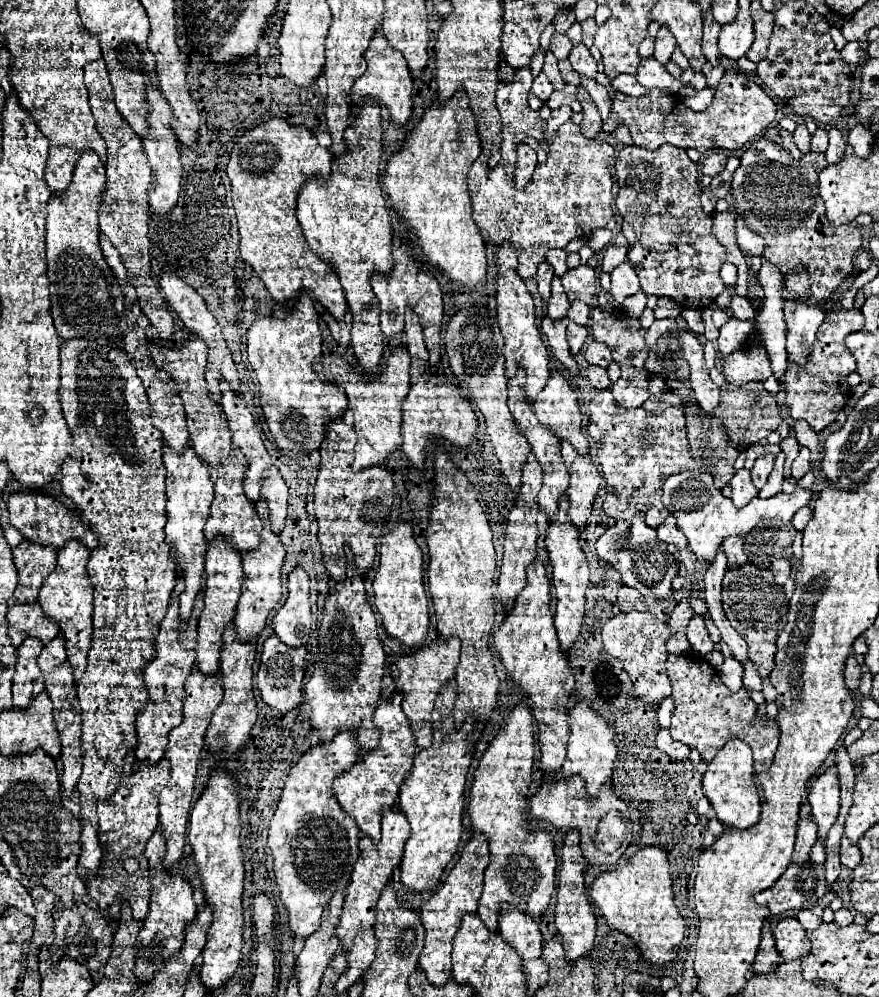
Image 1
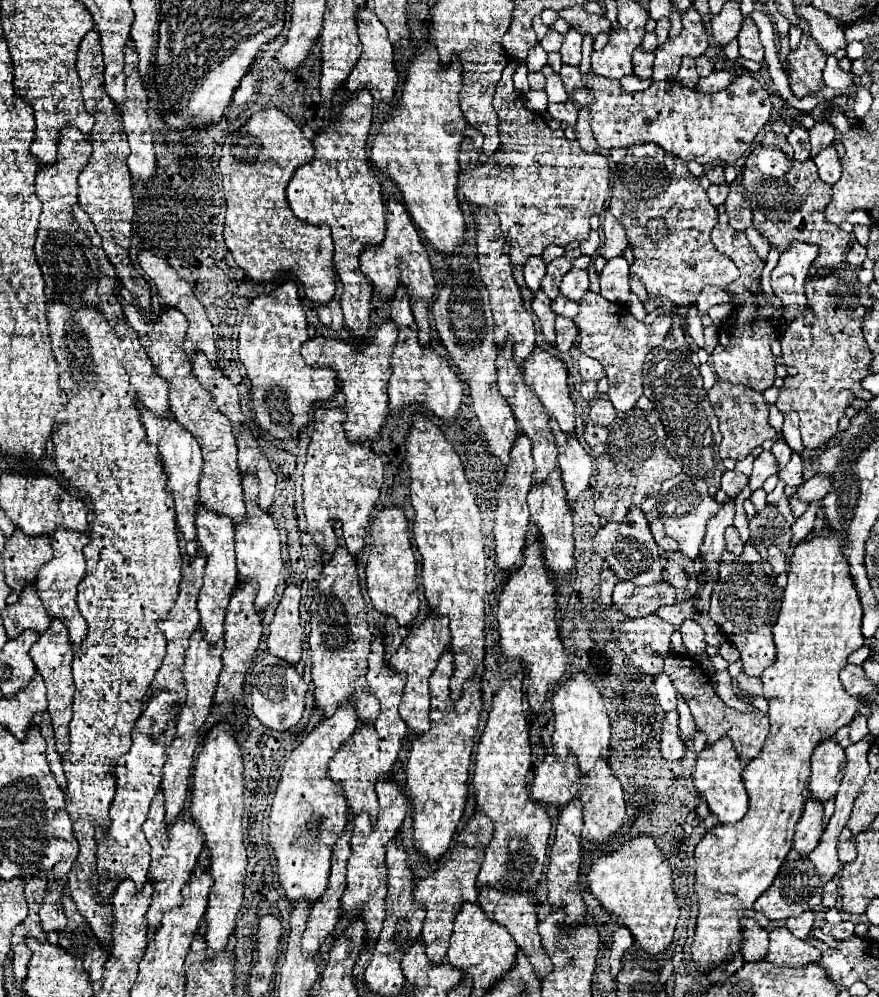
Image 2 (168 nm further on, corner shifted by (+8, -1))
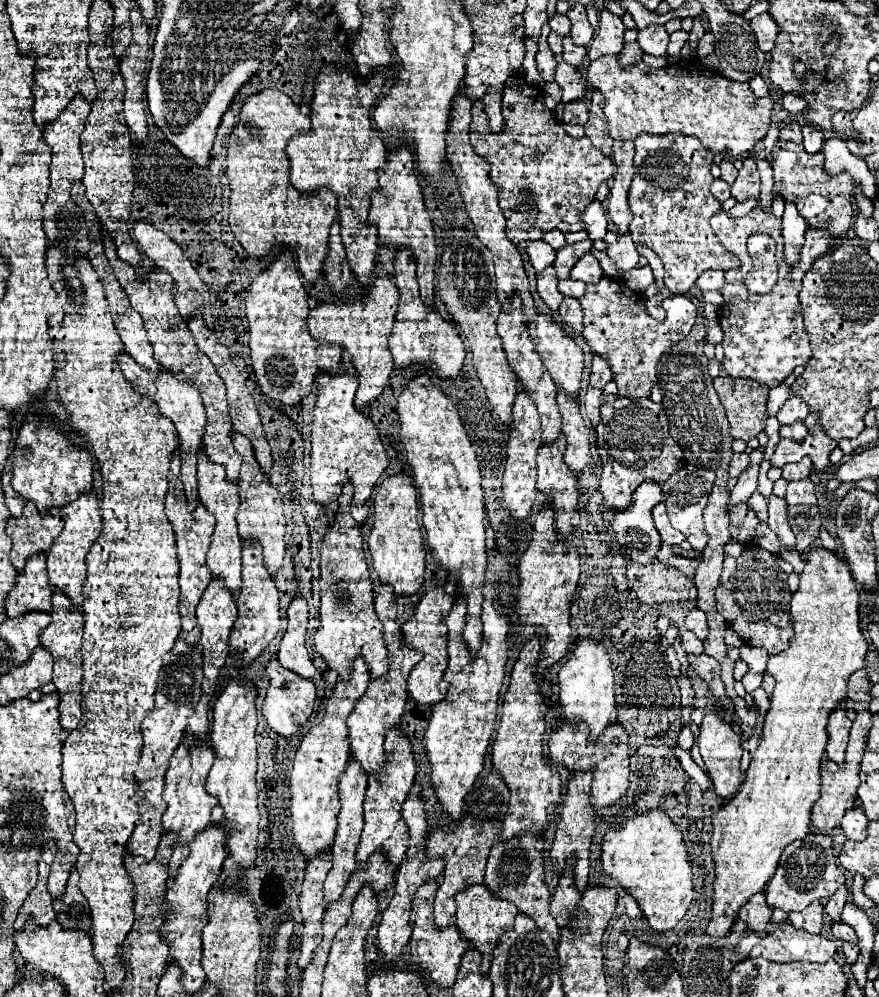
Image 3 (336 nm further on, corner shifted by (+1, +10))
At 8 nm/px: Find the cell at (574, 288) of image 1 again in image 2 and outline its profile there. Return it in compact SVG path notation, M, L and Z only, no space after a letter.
M571 267L571 269L563 275L559 289L561 289L561 295L563 295L563 297L569 297L569 299L573 299L573 301L579 301L579 299L585 295L585 291L589 289L587 271L585 271L585 269L581 271L581 269L577 269L577 267Z

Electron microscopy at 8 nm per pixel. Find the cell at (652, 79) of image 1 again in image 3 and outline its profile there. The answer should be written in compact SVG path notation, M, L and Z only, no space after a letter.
M650 24L638 32L638 44L644 52L648 52L652 56L664 56L666 46L668 46L668 32L664 26Z

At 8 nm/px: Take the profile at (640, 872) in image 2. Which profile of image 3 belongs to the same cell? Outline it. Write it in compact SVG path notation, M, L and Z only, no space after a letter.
M648 810L644 814L636 814L634 818L628 818L622 822L622 826L612 826L608 828L604 840L602 840L602 868L606 874L616 878L620 886L624 886L640 904L644 916L648 918L650 926L658 932L672 930L686 914L692 894L694 894L694 884L692 884L692 866L690 858L682 840L682 832L678 826L660 810Z

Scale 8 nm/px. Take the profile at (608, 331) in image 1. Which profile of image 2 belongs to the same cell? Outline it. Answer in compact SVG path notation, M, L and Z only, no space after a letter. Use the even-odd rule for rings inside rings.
M589 291L579 301L579 315L573 321L579 327L579 349L585 355L599 359L607 371L609 401L613 403L617 411L631 411L637 399L643 395L643 375L641 375L643 361L653 347L663 343L665 335L671 329L671 317L661 315L651 325L645 325L637 321L627 311L625 305L613 305L611 301L605 301L598 293ZM587 333L607 333L607 337L587 335Z

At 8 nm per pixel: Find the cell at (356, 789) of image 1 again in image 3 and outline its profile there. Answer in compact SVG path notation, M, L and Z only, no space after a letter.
M380 584L374 590L374 608L378 612L378 618L384 624L384 640L388 646L388 654L390 654L390 666L388 666L388 674L384 680L376 680L370 678L368 690L362 694L362 698L356 702L352 714L348 716L348 734L350 734L350 748L352 748L352 756L362 764L366 774L376 774L382 766L384 766L384 734L386 728L394 728L400 722L400 716L404 712L404 704L406 704L406 680L410 670L420 662L422 654L418 650L412 650L410 646L404 644L404 634L400 630L400 624L396 622L396 596L392 586L388 584Z

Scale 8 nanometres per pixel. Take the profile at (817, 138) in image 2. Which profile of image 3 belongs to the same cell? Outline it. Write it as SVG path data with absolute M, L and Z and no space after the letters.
M838 112L834 118L832 118L832 124L834 124L834 132L838 136L842 136L844 140L860 140L860 136L852 130L852 120L850 120L850 114L848 112Z

